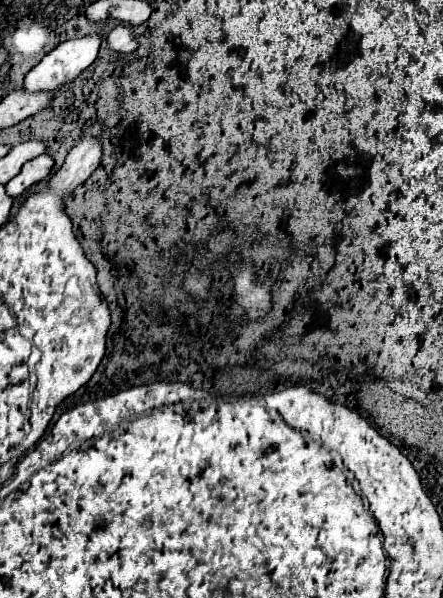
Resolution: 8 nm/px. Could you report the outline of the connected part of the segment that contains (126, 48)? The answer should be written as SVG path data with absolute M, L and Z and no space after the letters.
M118 25L118 27L114 27L114 29L110 31L110 35L108 35L108 47L110 47L112 51L116 51L118 55L128 55L128 53L132 53L132 51L138 47L138 43L136 43L130 27Z

